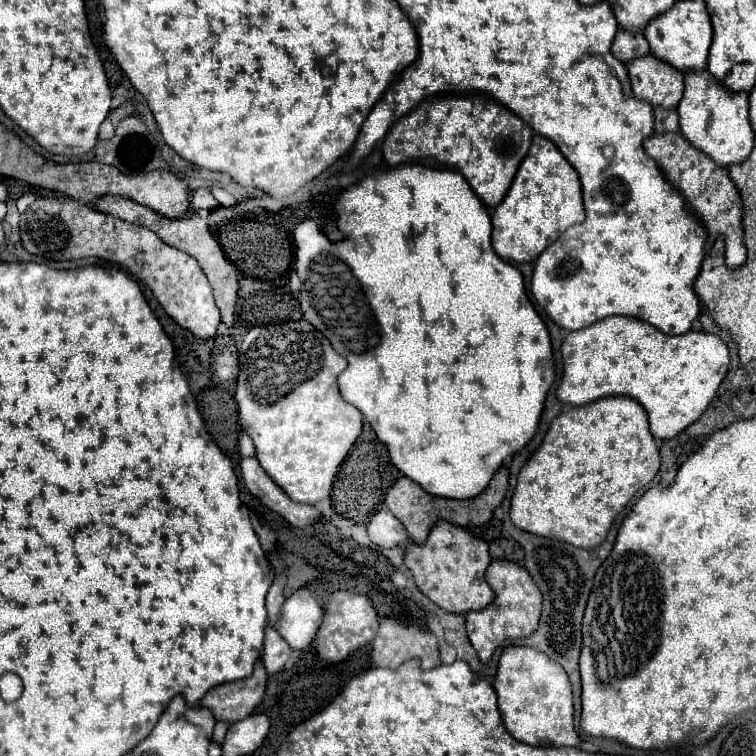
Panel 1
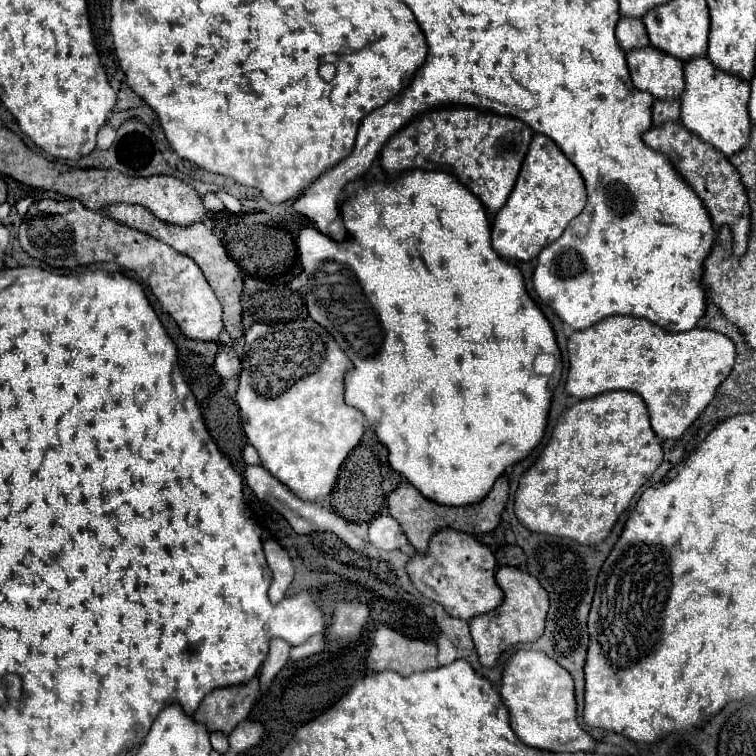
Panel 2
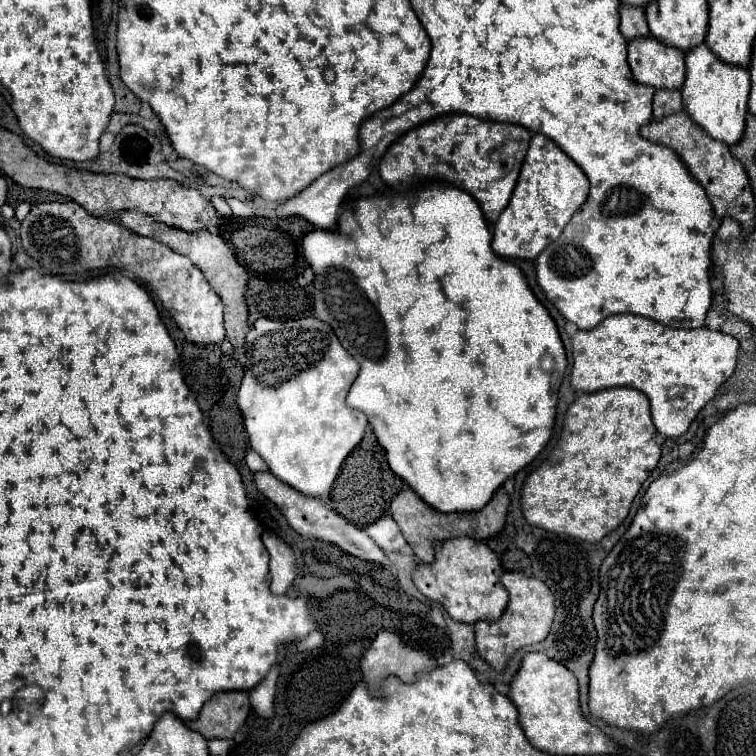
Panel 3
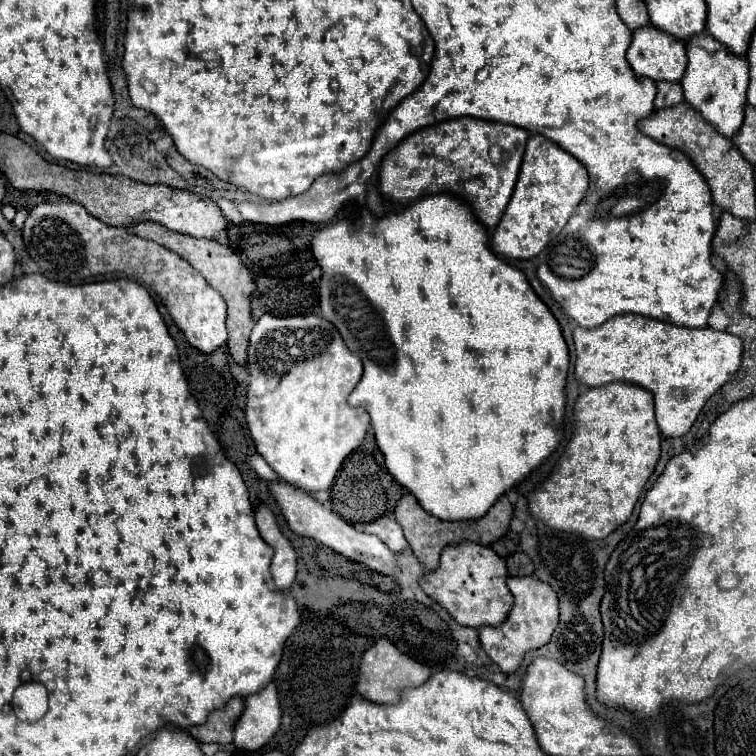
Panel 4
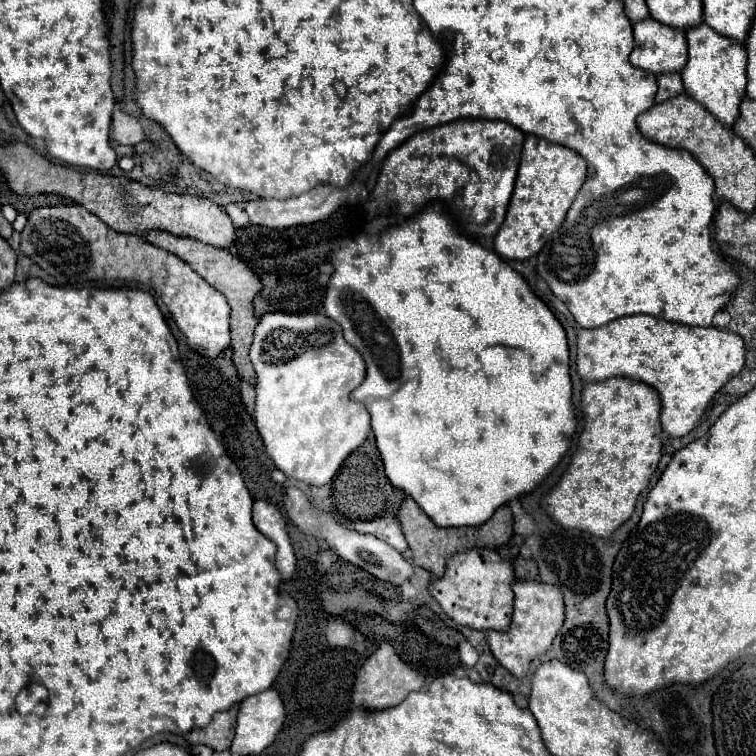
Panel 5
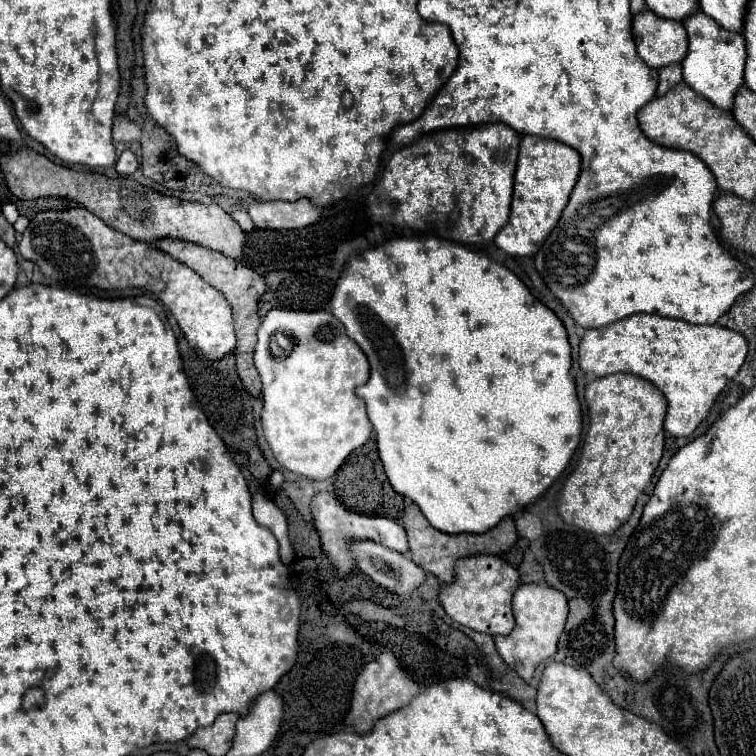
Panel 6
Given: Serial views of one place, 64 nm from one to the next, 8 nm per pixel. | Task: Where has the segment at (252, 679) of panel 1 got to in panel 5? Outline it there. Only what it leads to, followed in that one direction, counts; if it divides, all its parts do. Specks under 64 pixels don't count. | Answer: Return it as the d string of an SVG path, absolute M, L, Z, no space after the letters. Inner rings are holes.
M232 706L228 712L214 714L212 722L206 728L196 728L196 730L188 732L184 738L192 746L204 744L204 746L210 746L216 752L224 752L232 744L236 716L238 716L238 706Z

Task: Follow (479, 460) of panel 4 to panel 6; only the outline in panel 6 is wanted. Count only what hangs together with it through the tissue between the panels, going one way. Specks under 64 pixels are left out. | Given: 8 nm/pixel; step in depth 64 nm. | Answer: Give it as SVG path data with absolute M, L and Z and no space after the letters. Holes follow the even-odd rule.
M414 234L404 238L388 240L376 248L356 252L348 266L344 268L334 294L332 294L332 314L346 326L348 336L366 352L372 372L370 380L356 388L356 394L366 400L368 418L376 432L378 454L384 464L386 476L396 494L410 498L440 532L486 532L500 524L504 516L514 516L526 506L534 504L566 470L570 464L582 434L582 408L576 394L576 384L570 376L572 348L566 336L564 324L558 316L536 300L526 284L512 274L506 266L490 260L488 256L468 250L466 246L454 244L450 240L440 240L434 234Z

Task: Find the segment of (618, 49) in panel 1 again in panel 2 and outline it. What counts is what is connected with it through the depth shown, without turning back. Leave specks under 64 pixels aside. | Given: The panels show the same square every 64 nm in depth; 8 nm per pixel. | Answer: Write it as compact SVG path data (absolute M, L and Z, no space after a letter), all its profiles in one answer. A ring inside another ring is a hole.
M628 16L620 18L616 26L616 38L624 52L628 52L630 48L644 48L646 42L650 42L642 18L628 18Z

